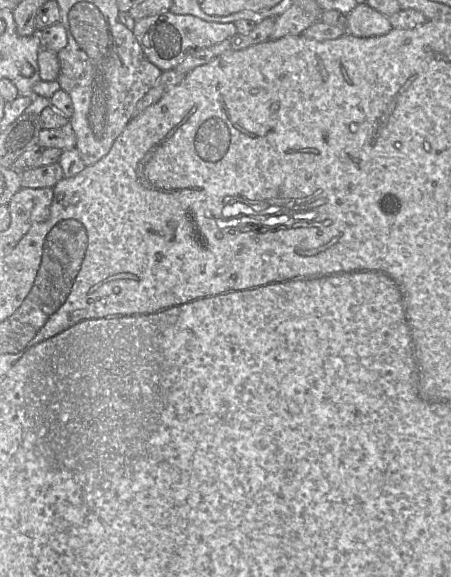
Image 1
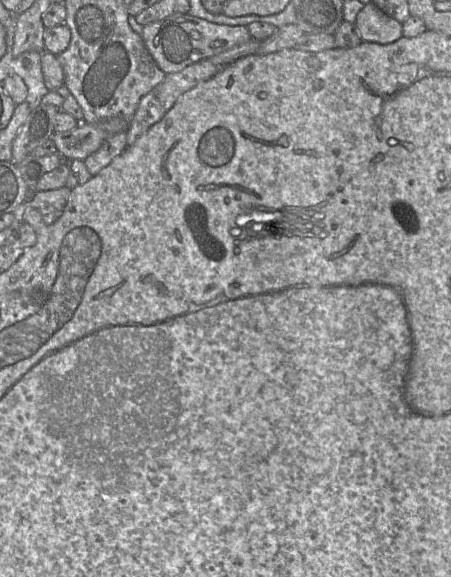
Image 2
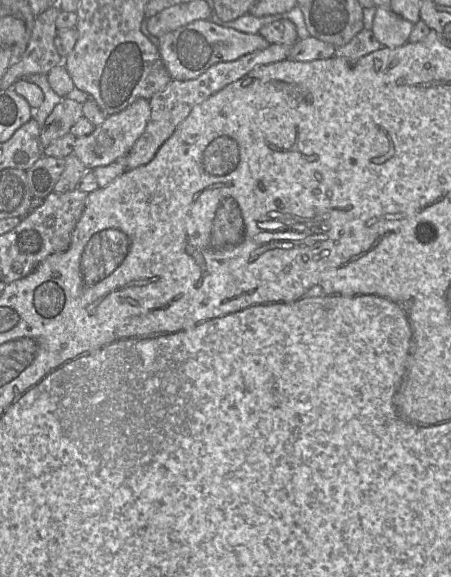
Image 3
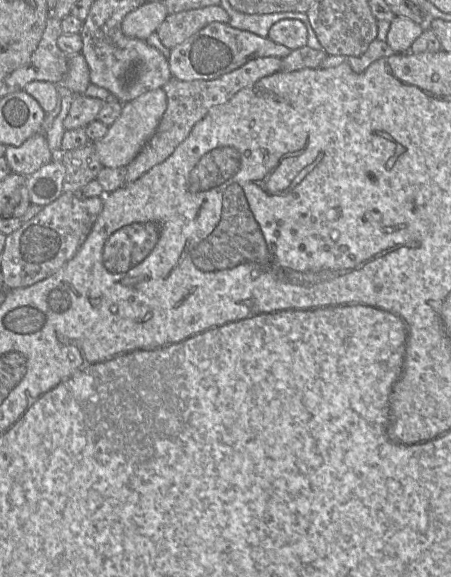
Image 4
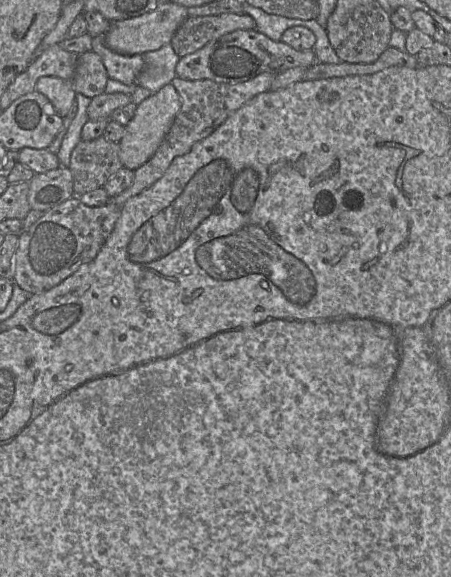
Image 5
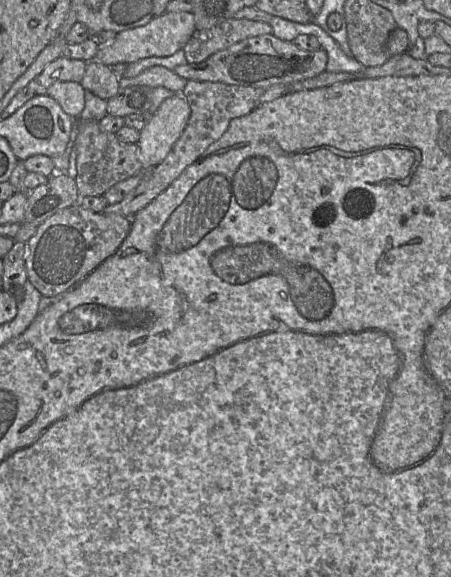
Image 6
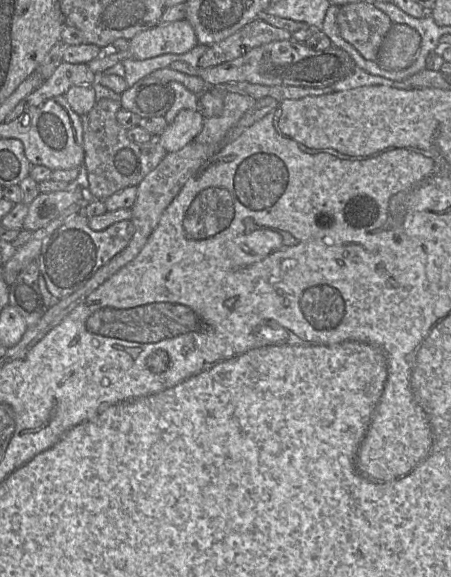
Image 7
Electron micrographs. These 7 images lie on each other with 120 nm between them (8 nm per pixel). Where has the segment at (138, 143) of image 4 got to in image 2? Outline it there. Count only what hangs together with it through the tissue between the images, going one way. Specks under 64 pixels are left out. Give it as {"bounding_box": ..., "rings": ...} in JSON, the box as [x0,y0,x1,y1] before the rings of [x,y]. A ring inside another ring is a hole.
{"bounding_box":[52,117,130,161],"rings":[[[121,117],[105,120],[98,124],[79,123],[69,131],[55,132],[52,141],[64,161],[74,159],[84,161],[96,152],[111,135],[126,132],[130,121]]]}

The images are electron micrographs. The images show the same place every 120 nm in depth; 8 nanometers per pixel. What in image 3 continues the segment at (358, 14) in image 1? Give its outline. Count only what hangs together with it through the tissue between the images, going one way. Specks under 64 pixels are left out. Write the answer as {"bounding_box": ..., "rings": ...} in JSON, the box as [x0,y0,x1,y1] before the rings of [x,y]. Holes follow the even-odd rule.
{"bounding_box":[371,7,413,49],"rings":[[[376,7],[371,31],[384,47],[395,49],[409,42],[413,26],[390,9]]]}

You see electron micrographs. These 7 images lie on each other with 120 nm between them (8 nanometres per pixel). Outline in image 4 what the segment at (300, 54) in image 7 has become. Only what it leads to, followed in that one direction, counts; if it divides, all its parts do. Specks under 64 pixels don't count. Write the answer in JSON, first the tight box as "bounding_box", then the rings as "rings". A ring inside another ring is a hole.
{"bounding_box":[168,22,291,81],"rings":[[[212,22],[170,50],[168,64],[173,78],[182,81],[212,80],[229,73],[250,60],[263,57],[285,58],[291,50],[268,37]]]}

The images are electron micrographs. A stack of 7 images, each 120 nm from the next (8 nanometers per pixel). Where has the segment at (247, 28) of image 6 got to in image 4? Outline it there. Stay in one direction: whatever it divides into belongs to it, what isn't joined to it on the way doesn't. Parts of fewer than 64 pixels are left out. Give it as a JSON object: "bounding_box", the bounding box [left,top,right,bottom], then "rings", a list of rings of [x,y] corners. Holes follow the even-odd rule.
{"bounding_box":[156,6,229,49],"rings":[[[207,6],[168,15],[156,33],[162,44],[172,49],[212,22],[228,24],[229,15],[221,6]]]}

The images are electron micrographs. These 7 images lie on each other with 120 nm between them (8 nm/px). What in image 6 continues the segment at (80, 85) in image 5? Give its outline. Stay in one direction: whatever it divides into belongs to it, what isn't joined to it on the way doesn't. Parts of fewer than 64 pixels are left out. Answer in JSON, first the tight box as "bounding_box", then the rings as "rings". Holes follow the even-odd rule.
{"bounding_box":[80,60,120,101],"rings":[[[91,60],[87,62],[80,84],[85,90],[107,101],[117,95],[120,78],[111,67]]]}

